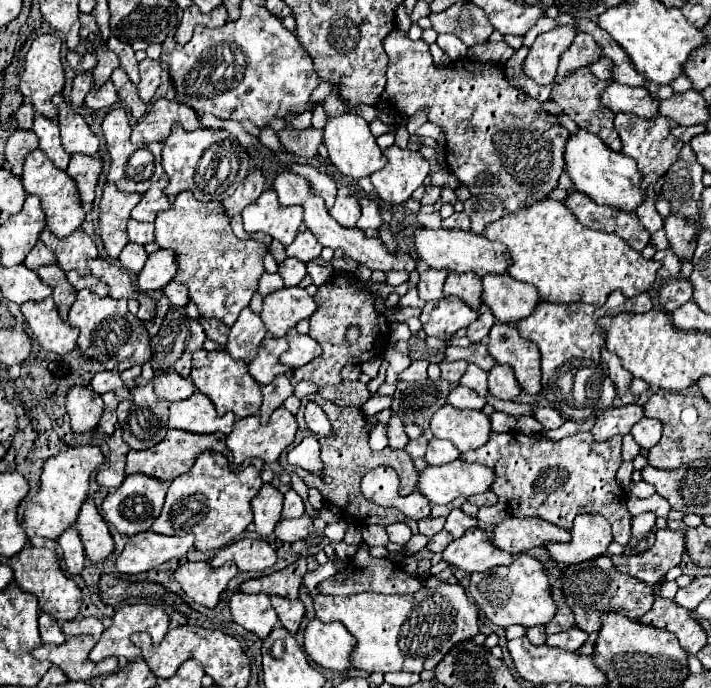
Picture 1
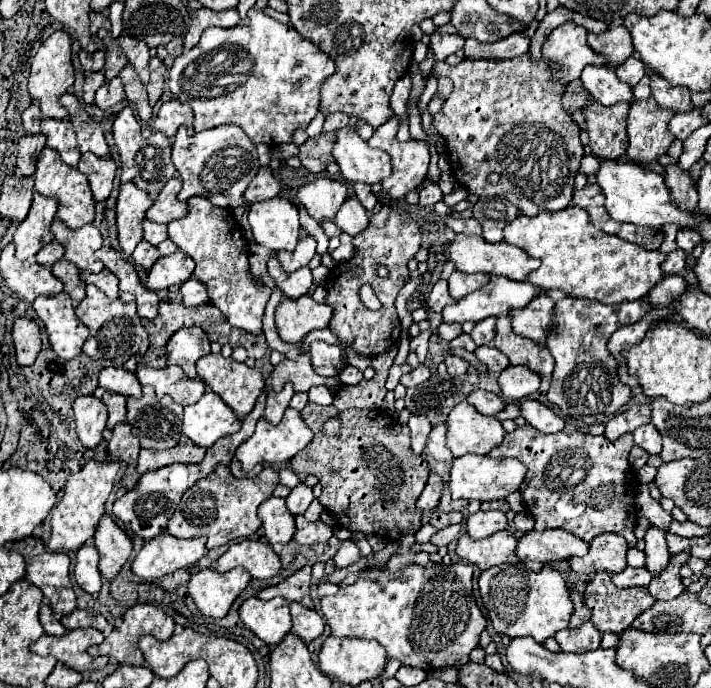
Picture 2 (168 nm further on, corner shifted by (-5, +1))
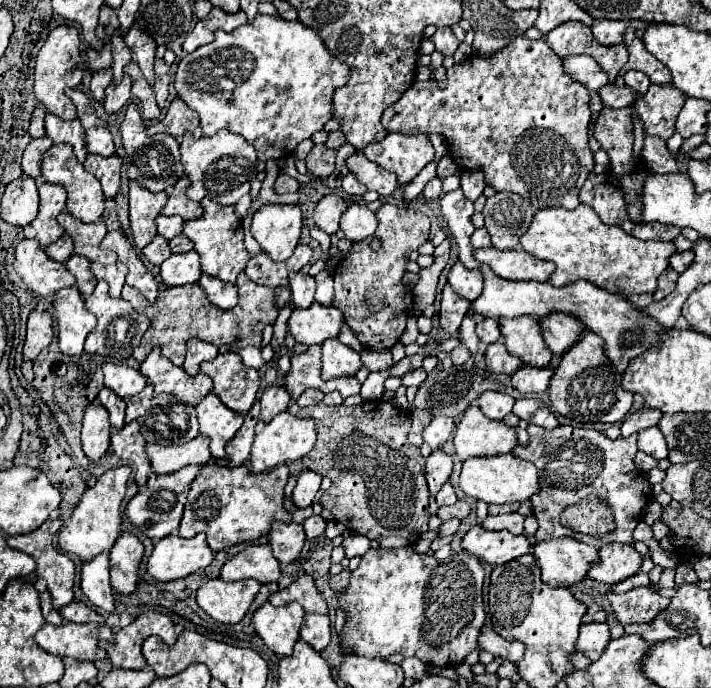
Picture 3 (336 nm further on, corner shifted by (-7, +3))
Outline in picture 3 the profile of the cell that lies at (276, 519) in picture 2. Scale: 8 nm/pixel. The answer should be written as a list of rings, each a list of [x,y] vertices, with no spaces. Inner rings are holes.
[[[272,521],[270,527],[270,547],[274,551],[274,557],[280,563],[290,563],[298,557],[304,545],[304,529],[300,523],[282,523],[282,521]]]

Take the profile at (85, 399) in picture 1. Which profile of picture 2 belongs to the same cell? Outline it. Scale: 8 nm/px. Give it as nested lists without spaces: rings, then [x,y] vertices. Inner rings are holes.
[[[94,395],[78,397],[74,401],[74,419],[76,419],[76,433],[86,449],[96,449],[102,441],[102,431],[106,427],[108,411],[100,399]]]

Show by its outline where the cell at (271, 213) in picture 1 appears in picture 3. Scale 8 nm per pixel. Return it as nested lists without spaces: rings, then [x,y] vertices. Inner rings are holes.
[[[262,205],[252,215],[252,235],[274,261],[286,261],[298,245],[302,215],[298,205]]]

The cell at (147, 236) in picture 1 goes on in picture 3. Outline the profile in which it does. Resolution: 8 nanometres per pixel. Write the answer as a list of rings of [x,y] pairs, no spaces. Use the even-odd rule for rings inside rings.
[[[158,215],[158,217],[156,217],[158,235],[162,235],[162,237],[166,237],[166,239],[172,239],[172,237],[176,237],[178,233],[182,233],[182,223],[184,223],[182,217],[164,217],[164,215]]]

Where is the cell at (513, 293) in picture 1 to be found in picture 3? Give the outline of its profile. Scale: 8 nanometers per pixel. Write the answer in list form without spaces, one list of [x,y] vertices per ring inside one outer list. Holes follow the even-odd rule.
[[[548,313],[546,317],[540,317],[542,337],[554,355],[572,347],[578,341],[582,329],[582,323],[568,313]]]

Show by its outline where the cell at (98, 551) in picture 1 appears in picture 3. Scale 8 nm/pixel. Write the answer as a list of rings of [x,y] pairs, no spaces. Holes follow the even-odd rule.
[[[122,531],[110,549],[110,583],[114,593],[132,593],[138,583],[138,567],[144,545],[130,531]]]

